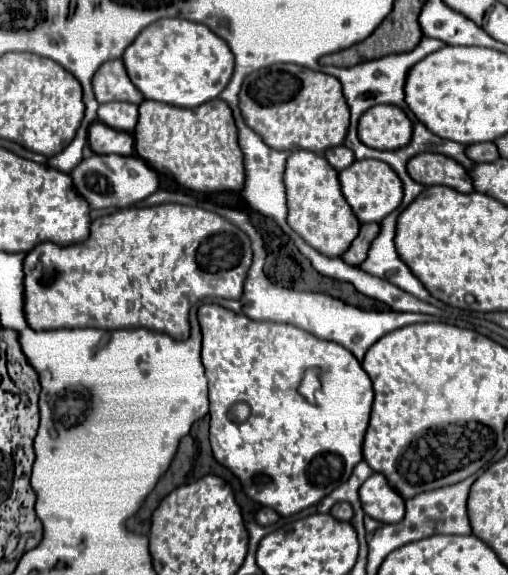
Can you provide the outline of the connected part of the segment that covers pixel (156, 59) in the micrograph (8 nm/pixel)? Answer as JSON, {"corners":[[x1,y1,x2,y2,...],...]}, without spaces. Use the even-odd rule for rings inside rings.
{"corners":[[166,18,144,28,126,48,124,66,134,86,146,100,158,100,182,108,196,108,220,96,234,74,230,46,208,26,184,18]]}

